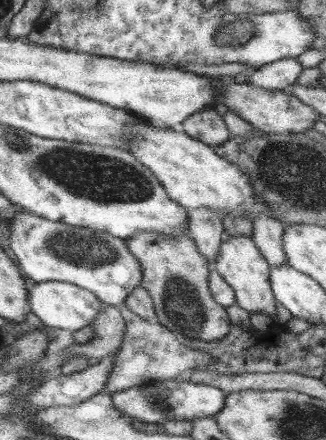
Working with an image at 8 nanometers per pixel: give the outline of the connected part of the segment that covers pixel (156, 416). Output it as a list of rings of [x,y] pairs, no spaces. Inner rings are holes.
[[[177,378],[147,380],[143,385],[134,385],[111,393],[113,405],[119,412],[129,416],[138,424],[163,423],[173,418],[183,418],[193,421],[195,418],[215,417],[225,405],[226,393],[219,388],[202,383],[191,383]]]

